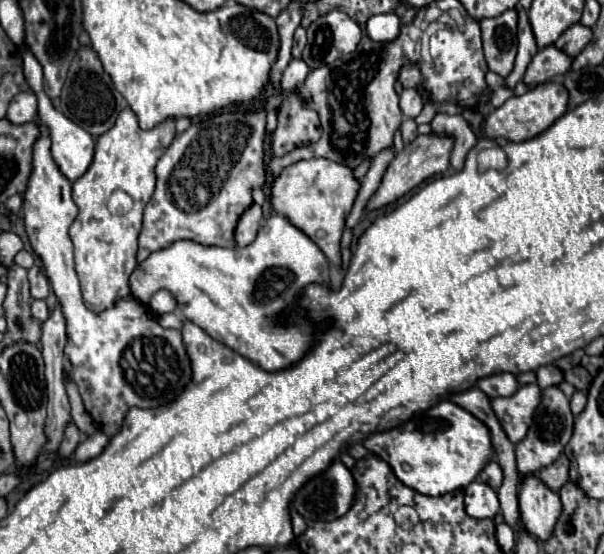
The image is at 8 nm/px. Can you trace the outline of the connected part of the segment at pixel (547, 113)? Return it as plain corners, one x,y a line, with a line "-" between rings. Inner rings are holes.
559,81
541,83
537,87
531,87
525,95
515,95
507,99
501,107
493,109
485,119
485,137
497,139
505,137
509,141
525,141
527,137
535,137
535,133
543,133
551,121
557,121
567,111
567,89

